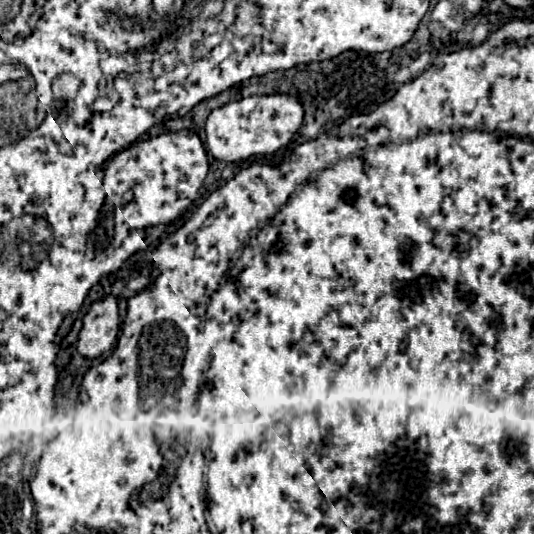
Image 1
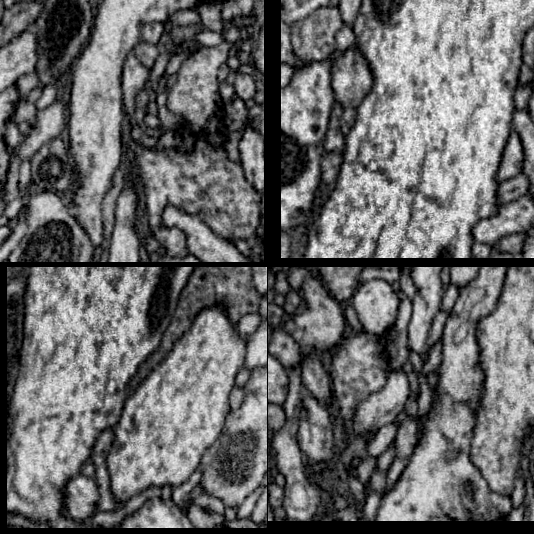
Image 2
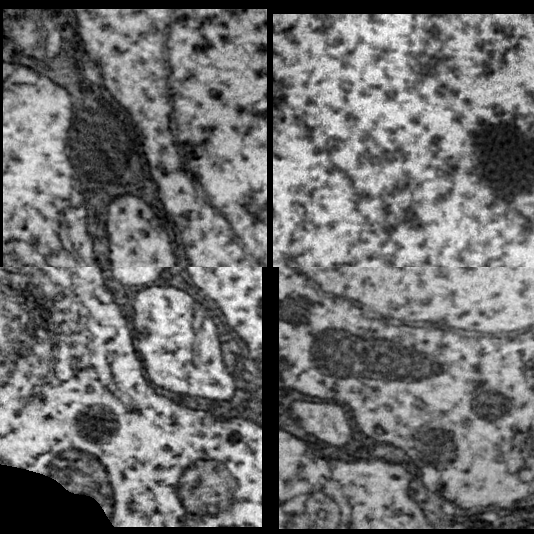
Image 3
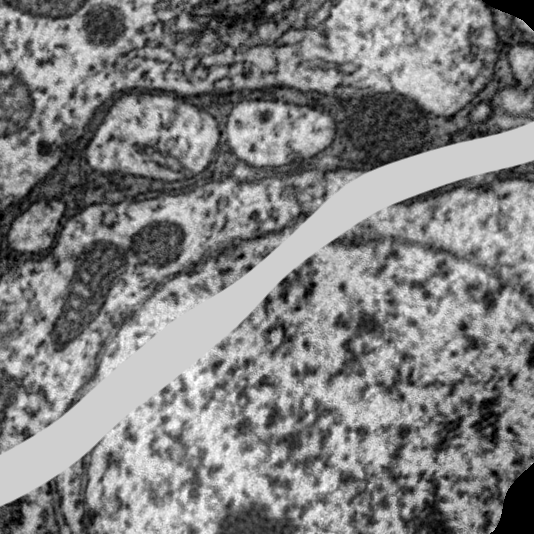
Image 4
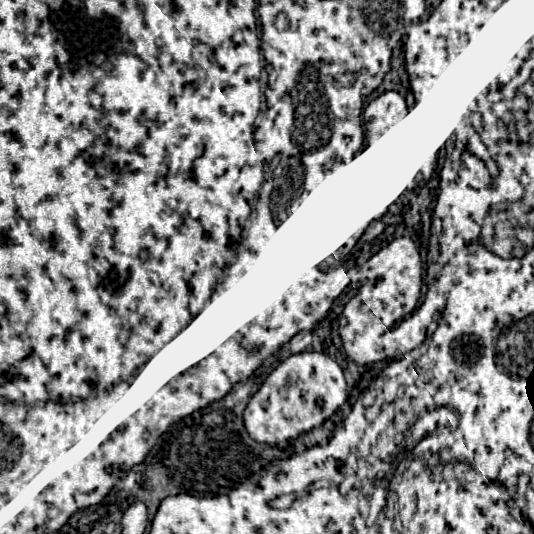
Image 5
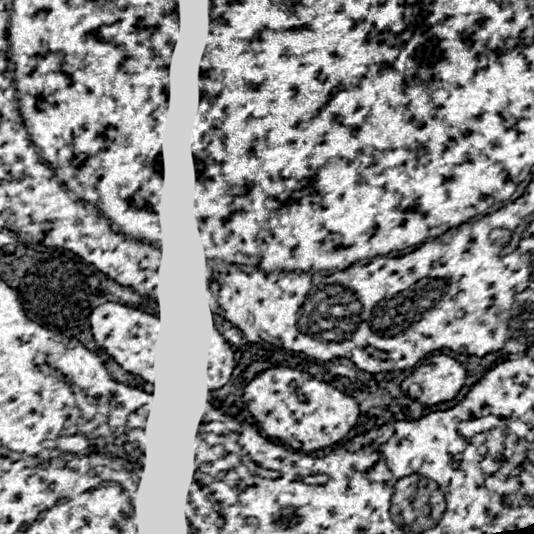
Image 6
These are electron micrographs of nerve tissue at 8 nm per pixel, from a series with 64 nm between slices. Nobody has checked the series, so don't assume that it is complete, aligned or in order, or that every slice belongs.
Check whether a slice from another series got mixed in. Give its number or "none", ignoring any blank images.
2

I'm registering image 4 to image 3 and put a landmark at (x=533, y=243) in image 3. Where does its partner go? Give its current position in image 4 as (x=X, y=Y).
(x=172, y=533)

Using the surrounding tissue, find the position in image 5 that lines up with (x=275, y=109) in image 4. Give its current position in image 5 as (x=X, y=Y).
(x=315, y=416)

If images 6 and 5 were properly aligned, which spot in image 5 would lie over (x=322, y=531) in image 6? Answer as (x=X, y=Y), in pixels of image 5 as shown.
(x=493, y=327)

